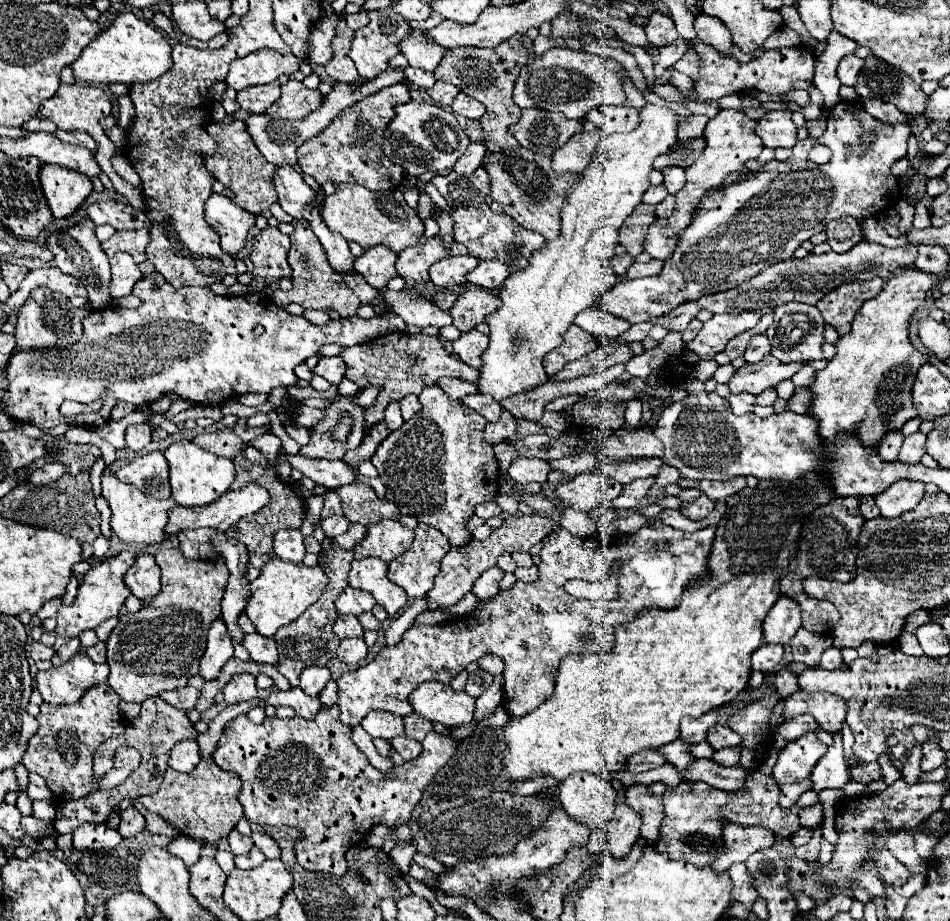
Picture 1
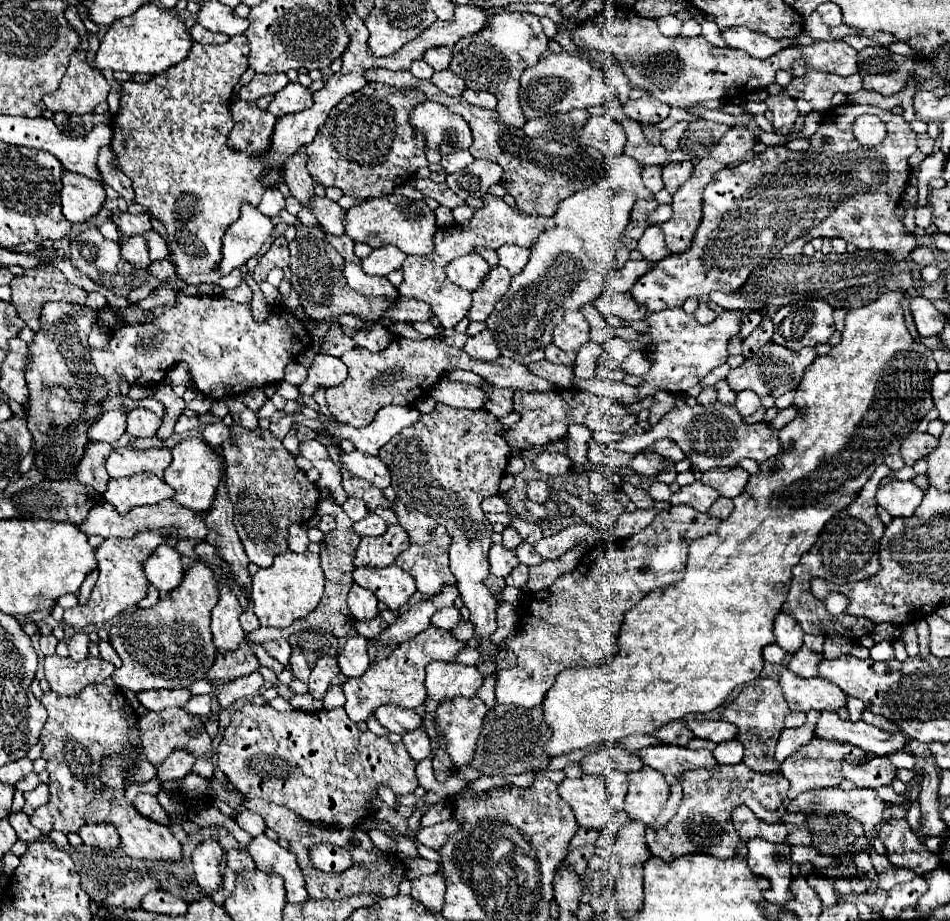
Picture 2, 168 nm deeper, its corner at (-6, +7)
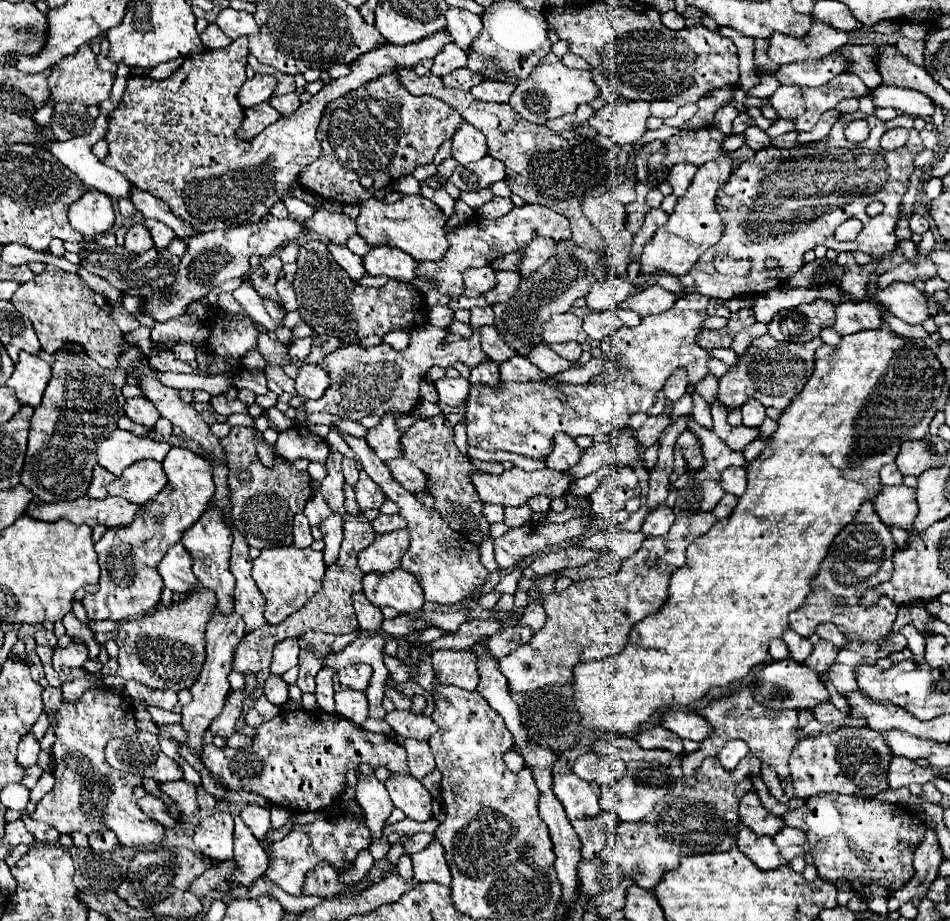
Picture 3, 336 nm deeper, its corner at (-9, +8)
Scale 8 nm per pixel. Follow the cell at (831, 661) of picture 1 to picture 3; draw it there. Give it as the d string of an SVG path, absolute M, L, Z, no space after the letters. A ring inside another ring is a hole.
M820 624L820 628L816 628L816 634L818 634L820 638L824 638L824 640L834 642L834 644L840 646L840 648L842 648L842 644L846 642L844 634L842 634L834 624Z

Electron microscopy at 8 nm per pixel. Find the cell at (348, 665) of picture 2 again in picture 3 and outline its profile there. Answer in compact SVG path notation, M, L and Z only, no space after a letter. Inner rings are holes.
M352 664L338 672L338 680L342 686L348 686L348 688L360 690L360 692L366 692L370 676L372 676L372 666L368 666L368 664Z

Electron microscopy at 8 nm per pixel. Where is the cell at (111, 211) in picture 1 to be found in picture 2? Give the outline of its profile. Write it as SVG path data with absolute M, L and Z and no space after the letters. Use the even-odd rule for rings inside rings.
M115 209L111 213L111 221L119 227L119 231L123 235L141 235L145 233L145 229L151 227L151 217L149 213L141 213L141 215L131 215L131 213L121 213L119 209Z

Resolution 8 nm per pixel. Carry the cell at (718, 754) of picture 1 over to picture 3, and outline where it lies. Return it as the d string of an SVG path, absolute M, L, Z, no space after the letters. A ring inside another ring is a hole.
M730 740L718 754L718 760L722 762L722 766L726 770L734 770L738 766L738 762L748 754L748 744L744 744L742 740Z

